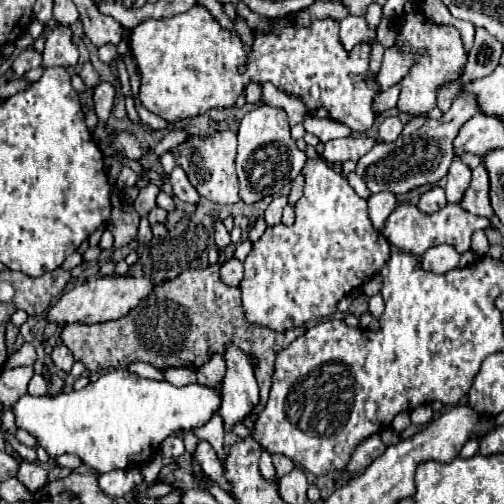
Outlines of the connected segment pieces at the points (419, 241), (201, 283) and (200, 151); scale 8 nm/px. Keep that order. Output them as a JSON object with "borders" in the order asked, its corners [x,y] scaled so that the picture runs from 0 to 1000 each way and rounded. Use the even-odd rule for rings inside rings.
{"borders":[[[[800,403],[772,427],[760,462],[776,486],[819,506],[839,506],[847,494],[867,486],[899,486],[907,502],[923,502],[935,490],[935,462],[946,454],[966,454],[966,450],[970,450],[970,435],[927,427],[927,419],[919,419],[907,407],[887,407],[859,427],[839,427],[823,407]]],[[[435,526],[407,534],[375,534],[339,558],[327,558],[308,573],[308,585],[292,589],[260,625],[188,645],[141,641],[121,657],[125,685],[137,688],[145,708],[161,716],[181,740],[208,732],[252,732],[264,716],[300,720],[327,736],[335,728],[391,732],[411,716],[415,700],[442,700],[450,681],[482,688],[490,704],[506,704],[510,760],[518,772],[514,808],[482,835],[502,847],[506,827],[518,819],[534,792],[538,748],[546,732],[550,700],[573,688],[589,669],[605,661],[599,649],[571,657],[542,657],[518,645],[502,645],[486,633],[474,569],[454,569],[438,558]]],[[[442,260],[423,264],[407,276],[383,272],[379,280],[367,280],[351,296],[343,296],[343,304],[351,312],[351,327],[367,335],[379,367],[395,379],[399,391],[435,407],[454,407],[474,399],[474,367],[466,355],[466,292],[470,268],[462,260]]]]}

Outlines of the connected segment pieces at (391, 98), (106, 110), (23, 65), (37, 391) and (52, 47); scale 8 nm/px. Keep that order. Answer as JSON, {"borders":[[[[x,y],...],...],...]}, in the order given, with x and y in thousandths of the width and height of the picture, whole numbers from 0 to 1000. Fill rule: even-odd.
{"borders":[[[[788,165],[788,169],[772,173],[772,177],[764,177],[764,181],[760,181],[760,188],[752,188],[752,224],[760,224],[760,220],[768,220],[768,216],[780,216],[780,212],[784,212],[792,181],[796,181],[796,165]]],[[[196,165],[185,181],[185,220],[196,232],[196,244],[212,244],[228,196],[228,173],[220,165]]],[[[50,97],[42,101],[30,117],[26,117],[26,129],[22,129],[22,141],[34,149],[34,153],[46,153],[50,141],[65,137],[65,133],[77,133],[81,129],[81,105],[73,105],[69,97]]],[[[65,744],[65,752],[58,756],[58,784],[81,788],[93,780],[93,760],[85,752],[85,744]]],[[[117,54],[109,62],[89,62],[93,85],[85,101],[85,137],[97,133],[145,133],[157,117],[153,93],[141,85],[141,58]]]]}

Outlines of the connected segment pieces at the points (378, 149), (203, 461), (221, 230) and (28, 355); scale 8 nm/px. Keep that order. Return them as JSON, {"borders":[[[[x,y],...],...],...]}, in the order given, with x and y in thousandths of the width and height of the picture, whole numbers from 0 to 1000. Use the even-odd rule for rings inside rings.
{"borders":[[[[919,181],[875,236],[815,236],[784,284],[744,284],[744,292],[708,319],[704,343],[728,363],[736,383],[776,379],[780,387],[800,387],[835,367],[859,367],[891,339],[891,327],[903,312],[899,280],[907,260],[950,220],[946,192],[931,181]]],[[[399,875],[399,879],[395,879],[395,887],[391,887],[391,895],[387,895],[387,911],[395,915],[403,938],[407,938],[415,950],[423,950],[438,970],[446,970],[458,986],[466,986],[466,982],[462,982],[462,966],[458,966],[454,950],[442,942],[442,927],[438,927],[438,919],[435,919],[423,887],[419,887],[411,875]]],[[[427,442],[427,482],[431,482],[431,498],[435,498],[435,526],[442,526],[450,518],[446,494],[458,482],[454,462],[450,462],[450,454],[446,454],[442,442]]],[[[52,679],[22,710],[14,710],[10,730],[24,732],[40,726],[58,726],[65,724],[69,716],[71,694],[62,681]]]]}

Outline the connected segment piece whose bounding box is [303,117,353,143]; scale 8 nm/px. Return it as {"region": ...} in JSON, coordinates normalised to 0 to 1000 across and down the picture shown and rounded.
{"region":[[[605,232],[601,248],[605,248],[605,260],[629,268],[637,276],[637,284],[649,284],[649,276],[673,276],[673,272],[696,272],[700,268],[700,260],[688,248],[665,244],[657,236]]]}

